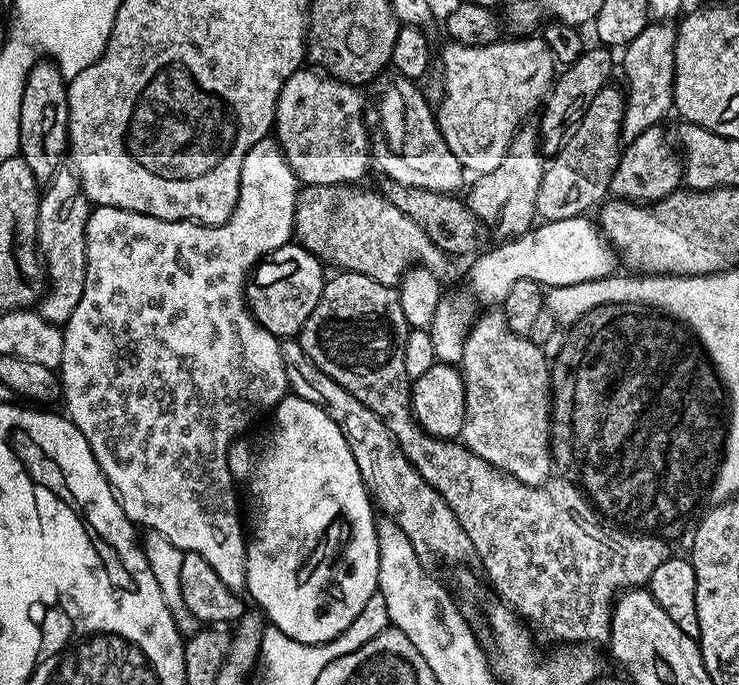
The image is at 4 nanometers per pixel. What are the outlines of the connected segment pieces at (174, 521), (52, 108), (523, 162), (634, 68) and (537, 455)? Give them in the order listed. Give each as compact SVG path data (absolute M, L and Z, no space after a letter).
M265 138L250 146L242 162L238 202L224 224L209 226L191 220L163 220L110 206L93 207L86 222L86 286L82 290L82 302L78 302L78 310L70 314L68 323L62 328L64 350L58 369L62 404L68 407L68 419L74 426L78 426L78 430L82 430L86 442L90 442L90 450L106 474L110 486L116 491L122 510L132 519L133 524L149 532L162 534L162 538L170 538L170 542L174 542L174 546L181 552L193 552L206 558L206 562L214 566L214 574L218 574L224 585L233 590L243 589L246 585L248 546L246 528L242 523L242 504L228 465L228 447L241 434L247 433L244 431L255 422L260 411L271 413L277 402L289 391L286 370L282 366L280 340L252 317L244 298L244 286L248 283L252 269L264 257L293 239L297 195L298 181L286 162L283 150L275 139Z
M48 58L36 61L26 78L26 86L22 90L22 114L20 115L20 151L19 155L30 166L34 178L38 182L47 182L54 178L56 172L61 171L68 152L68 86L60 67Z
M525 122L516 129L510 146L498 162L498 166L489 172L481 172L467 189L468 209L486 226L500 224L501 237L515 238L527 232L537 223L536 202L538 186L542 186L542 174L546 167L546 157L540 150L540 129L535 123Z
M652 22L647 28L623 49L624 56L624 80L628 83L626 87L626 103L624 106L624 120L620 123L620 131L625 141L631 142L638 138L638 134L645 132L647 128L657 127L667 112L673 111L672 83L674 82L674 46L676 45L677 25L672 22Z
M488 310L477 315L464 340L462 358L458 365L464 378L464 425L459 434L468 451L493 464L501 472L521 480L523 484L541 485L553 475L550 433L552 405L550 403L550 360L541 345L527 336L519 336L504 321L503 311Z

